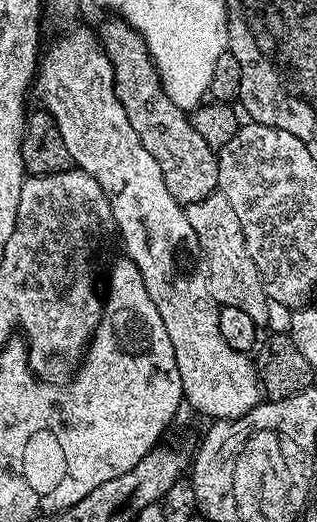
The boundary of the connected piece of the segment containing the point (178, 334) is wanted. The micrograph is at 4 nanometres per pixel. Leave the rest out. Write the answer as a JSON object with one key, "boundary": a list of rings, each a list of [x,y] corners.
{"boundary":[[[74,25],[70,34],[62,36],[58,42],[44,47],[39,58],[35,90],[41,93],[40,105],[59,124],[59,132],[63,135],[63,144],[67,144],[67,152],[71,156],[73,166],[87,172],[103,188],[107,200],[111,204],[113,225],[116,233],[121,233],[121,242],[125,245],[124,253],[139,268],[139,276],[143,276],[143,284],[147,288],[147,296],[155,303],[159,317],[167,327],[167,337],[171,340],[171,348],[175,348],[175,364],[179,368],[179,380],[184,401],[190,411],[206,414],[209,420],[223,418],[241,418],[247,412],[261,405],[263,391],[261,381],[257,378],[254,359],[249,354],[235,352],[235,348],[227,345],[223,335],[219,333],[219,307],[209,291],[209,279],[204,273],[188,274],[177,267],[177,253],[193,238],[193,229],[185,215],[185,207],[167,192],[167,184],[163,181],[163,171],[159,169],[159,160],[143,148],[143,140],[135,136],[135,128],[131,128],[131,120],[127,120],[127,112],[123,112],[123,104],[119,104],[119,96],[115,96],[113,69],[107,60],[105,50],[101,47],[101,39],[85,26]]]}

